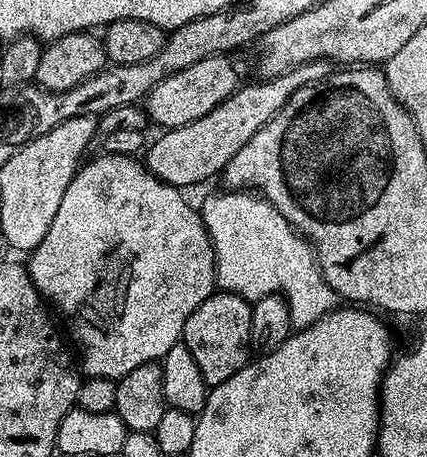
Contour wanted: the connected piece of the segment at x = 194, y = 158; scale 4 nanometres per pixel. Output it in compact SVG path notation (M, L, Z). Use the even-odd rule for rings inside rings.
M307 62L297 66L291 73L281 78L263 80L255 86L245 85L238 88L226 102L219 104L203 120L195 120L186 126L164 131L157 143L148 147L143 158L149 173L168 186L186 188L197 186L217 173L224 171L233 158L276 114L281 111L289 99L298 93L308 82L317 82L324 76L326 65L321 62Z

